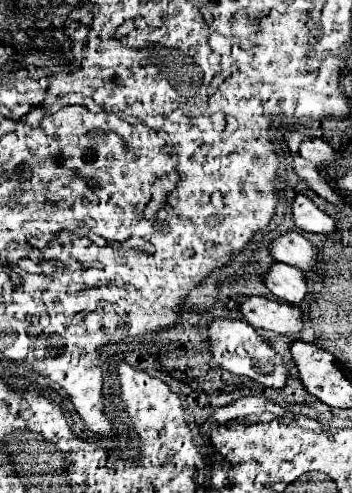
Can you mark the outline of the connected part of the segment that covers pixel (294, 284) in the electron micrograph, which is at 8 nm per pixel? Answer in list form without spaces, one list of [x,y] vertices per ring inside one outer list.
[[[274,262],[266,272],[264,272],[264,286],[282,300],[288,300],[292,304],[300,304],[308,292],[306,280],[302,270]]]

